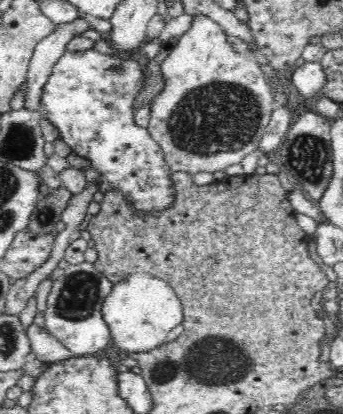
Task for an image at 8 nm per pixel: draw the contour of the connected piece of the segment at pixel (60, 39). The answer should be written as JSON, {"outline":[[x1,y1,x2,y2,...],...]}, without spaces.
{"outline":[[81,19,59,24,51,34,42,38,29,57,23,84,23,108,29,112,38,112,41,106,43,86,47,82,52,64,65,52,66,42,79,34,91,30,91,24]]}

